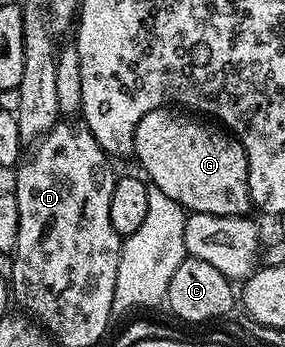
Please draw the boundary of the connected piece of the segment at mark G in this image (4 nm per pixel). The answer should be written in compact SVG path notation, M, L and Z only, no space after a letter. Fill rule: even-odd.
M180 108L146 112L134 132L134 158L140 161L147 181L166 192L185 211L214 216L247 215L253 204L248 191L248 157L242 144L227 129L199 120L204 121Z

